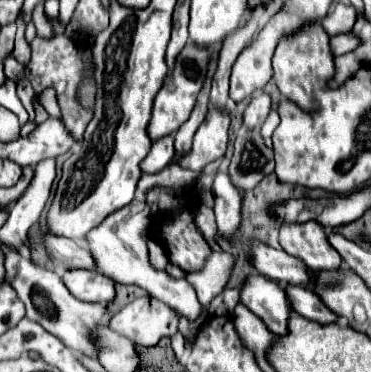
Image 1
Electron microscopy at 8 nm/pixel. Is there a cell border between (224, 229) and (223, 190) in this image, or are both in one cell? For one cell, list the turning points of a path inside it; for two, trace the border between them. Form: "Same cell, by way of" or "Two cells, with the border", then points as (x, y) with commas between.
Same cell, by way of (232, 206)

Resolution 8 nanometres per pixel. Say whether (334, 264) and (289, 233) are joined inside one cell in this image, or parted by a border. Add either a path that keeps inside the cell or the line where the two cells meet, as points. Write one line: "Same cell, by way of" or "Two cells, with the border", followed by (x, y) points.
Same cell, by way of (316, 262)

